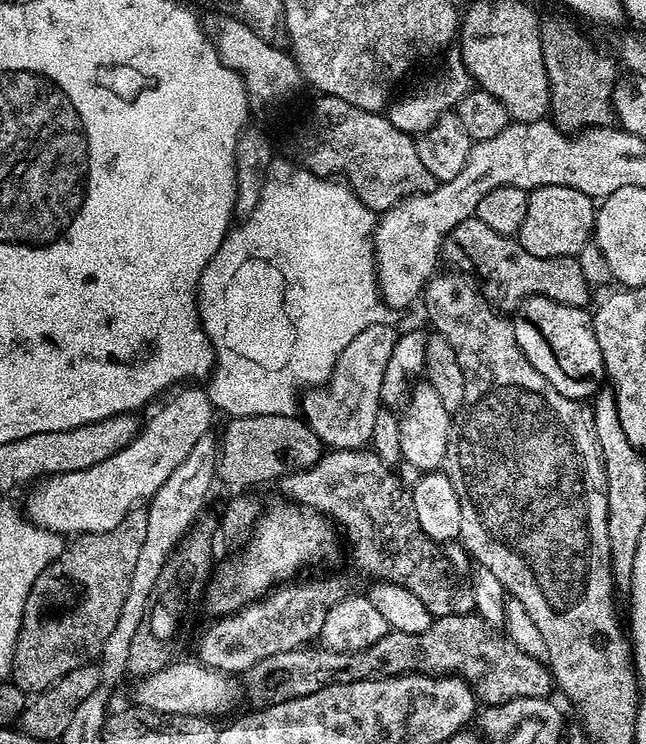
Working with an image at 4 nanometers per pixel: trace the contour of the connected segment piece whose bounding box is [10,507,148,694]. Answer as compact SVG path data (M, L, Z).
M143 507L135 508L114 530L105 532L86 532L71 541L52 564L47 564L32 583L30 594L26 598L22 626L12 659L11 683L17 684L25 694L45 692L52 684L72 670L78 670L84 664L91 664L99 657L106 646L106 638L118 626L122 606L126 606L126 594L130 594L130 578L134 578L134 566L142 550L142 541L146 538L147 511Z

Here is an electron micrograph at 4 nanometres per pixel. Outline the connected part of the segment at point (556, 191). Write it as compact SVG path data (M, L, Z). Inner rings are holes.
M546 185L528 192L526 216L518 233L520 244L534 258L577 257L594 236L597 205L579 190L568 186Z

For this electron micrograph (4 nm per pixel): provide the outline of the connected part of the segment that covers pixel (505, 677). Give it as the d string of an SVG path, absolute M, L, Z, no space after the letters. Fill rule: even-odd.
M474 612L466 615L444 615L435 617L430 627L423 634L407 634L401 631L389 631L382 638L368 647L358 651L338 651L323 646L305 646L294 651L283 651L272 654L262 662L254 662L250 670L242 674L242 688L253 700L253 705L266 706L282 701L290 701L306 694L317 693L330 685L345 685L348 682L377 680L380 677L404 676L410 673L422 673L424 676L458 676L471 684L477 699L486 706L505 704L514 698L547 699L554 690L551 669L538 659L522 652L514 642L499 628L490 626L488 622Z

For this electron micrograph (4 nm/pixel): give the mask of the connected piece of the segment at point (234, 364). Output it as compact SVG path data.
M273 159L272 165L268 167L268 177L262 186L258 206L241 223L244 224L241 228L233 227L225 236L214 258L204 267L204 273L200 279L200 320L204 324L204 333L209 336L212 340L212 347L216 349L216 367L207 383L206 391L217 411L226 412L226 416L230 418L254 417L275 409L277 407L275 404L292 404L295 400L297 403L301 389L307 390L323 385L331 378L342 350L346 350L346 346L350 346L350 342L354 342L354 338L358 338L358 334L362 334L366 326L393 323L393 309L381 299L377 280L373 248L373 232L377 221L377 213L370 211L352 193L347 183L336 178L315 176L310 169L296 162L291 164L288 160Z

